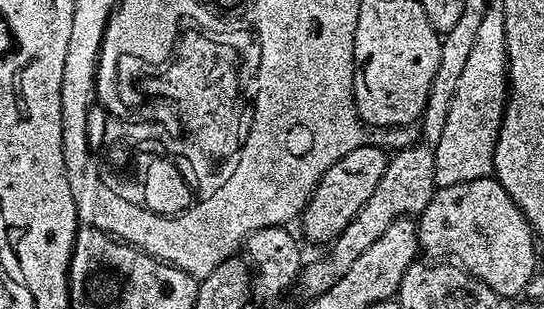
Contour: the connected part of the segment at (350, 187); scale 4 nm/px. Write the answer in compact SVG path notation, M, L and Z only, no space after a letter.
M364 145L353 149L353 153L345 153L341 161L337 161L321 177L315 186L315 191L303 209L301 224L303 223L304 240L312 239L315 243L330 244L338 239L339 234L353 221L355 214L361 210L373 197L377 185L387 168L388 152L383 152L379 147Z

